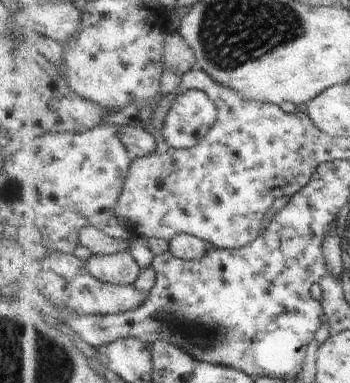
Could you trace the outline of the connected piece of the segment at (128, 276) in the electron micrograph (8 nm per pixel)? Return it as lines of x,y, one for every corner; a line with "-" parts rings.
129,251
112,255
93,254
86,264
100,281
114,285
132,285
142,273

